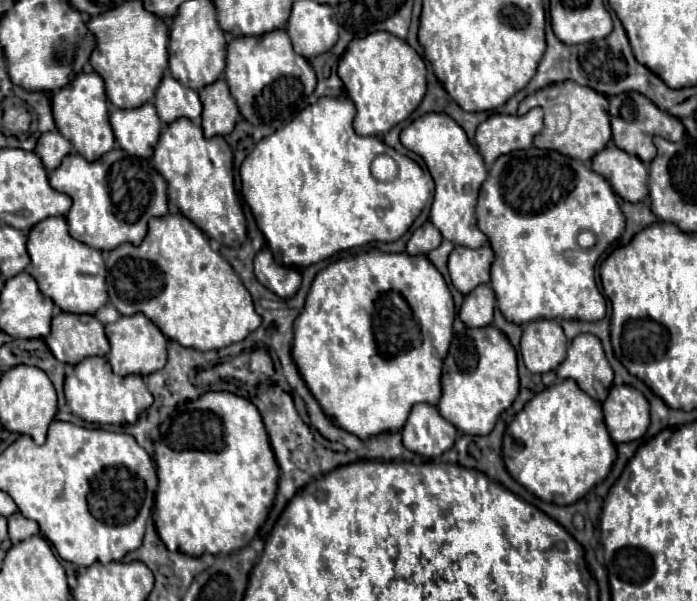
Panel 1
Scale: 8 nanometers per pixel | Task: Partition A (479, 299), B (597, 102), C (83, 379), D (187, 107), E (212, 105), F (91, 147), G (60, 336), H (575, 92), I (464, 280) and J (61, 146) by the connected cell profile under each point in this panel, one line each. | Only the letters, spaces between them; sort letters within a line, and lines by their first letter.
A
B H
C
D
E
F
G
I
J

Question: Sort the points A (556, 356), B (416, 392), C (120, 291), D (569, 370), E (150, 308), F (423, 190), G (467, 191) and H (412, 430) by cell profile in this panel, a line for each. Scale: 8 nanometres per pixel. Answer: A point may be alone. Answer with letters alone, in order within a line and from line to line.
A
B
C E
D
F
G
H

